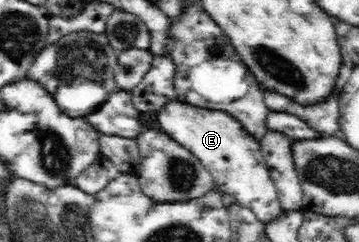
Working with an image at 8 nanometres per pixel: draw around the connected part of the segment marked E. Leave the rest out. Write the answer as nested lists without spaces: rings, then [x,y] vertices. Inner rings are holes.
[[[175,99],[157,110],[157,123],[161,131],[186,147],[210,171],[217,189],[223,189],[221,193],[235,197],[240,206],[250,209],[262,223],[270,225],[281,219],[283,209],[260,150],[261,144],[235,117],[223,110],[207,110]]]

